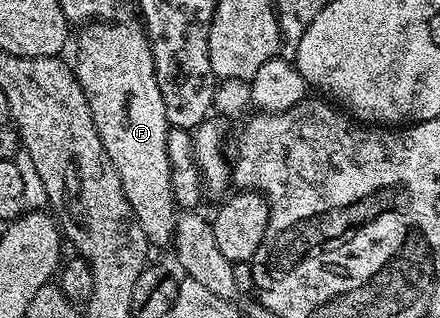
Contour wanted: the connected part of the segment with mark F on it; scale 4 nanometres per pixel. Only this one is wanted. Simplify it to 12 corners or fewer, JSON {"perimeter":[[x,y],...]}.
{"perimeter":[[141,21],[79,29],[78,83],[151,247],[180,213]]}

